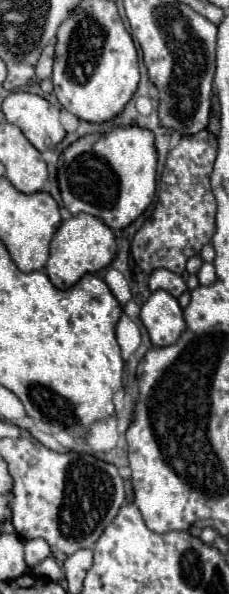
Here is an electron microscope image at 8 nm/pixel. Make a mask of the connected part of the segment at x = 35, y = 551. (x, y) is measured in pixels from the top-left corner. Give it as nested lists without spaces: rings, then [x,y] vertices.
[[[40,538],[38,540],[26,540],[26,566],[28,566],[28,572],[32,572],[32,568],[48,556],[50,556],[50,548],[48,548],[46,540],[40,540]]]

